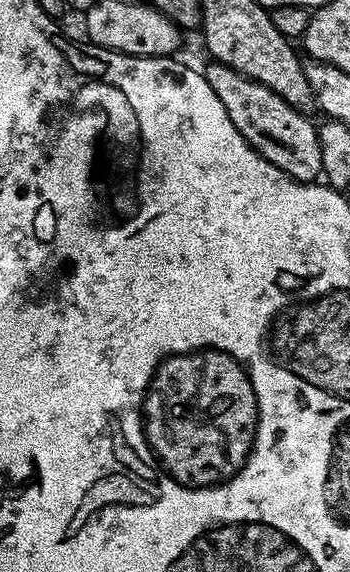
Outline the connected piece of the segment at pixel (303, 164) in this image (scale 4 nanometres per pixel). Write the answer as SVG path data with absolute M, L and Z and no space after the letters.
M211 62L208 65L208 68L202 69L203 77L209 82L213 94L217 94L217 98L221 98L221 106L225 106L225 114L229 114L229 122L233 122L233 126L237 126L239 133L255 147L257 154L261 154L261 158L273 162L273 166L277 166L277 170L289 174L295 180L318 181L323 167L321 166L321 142L316 121L311 121L307 117L306 111L289 106L289 102L285 102L285 98L281 98L281 94L269 90L269 86L224 64Z

